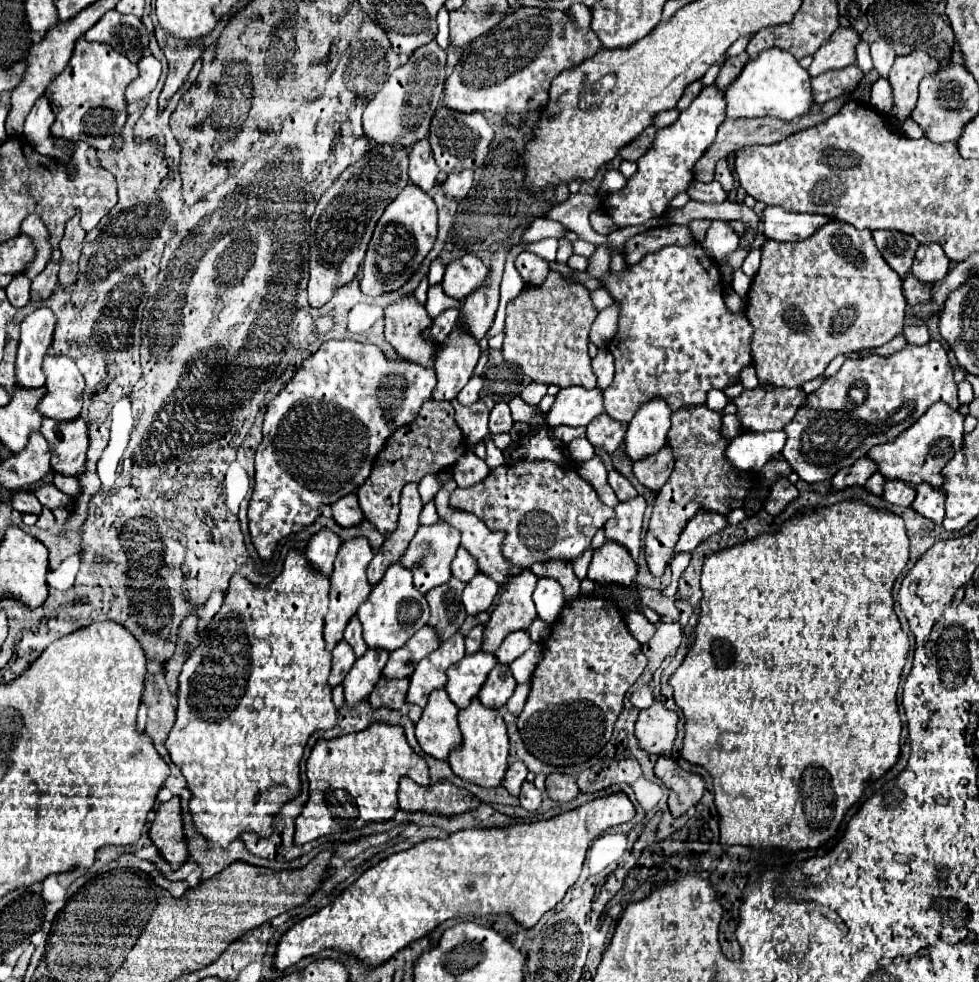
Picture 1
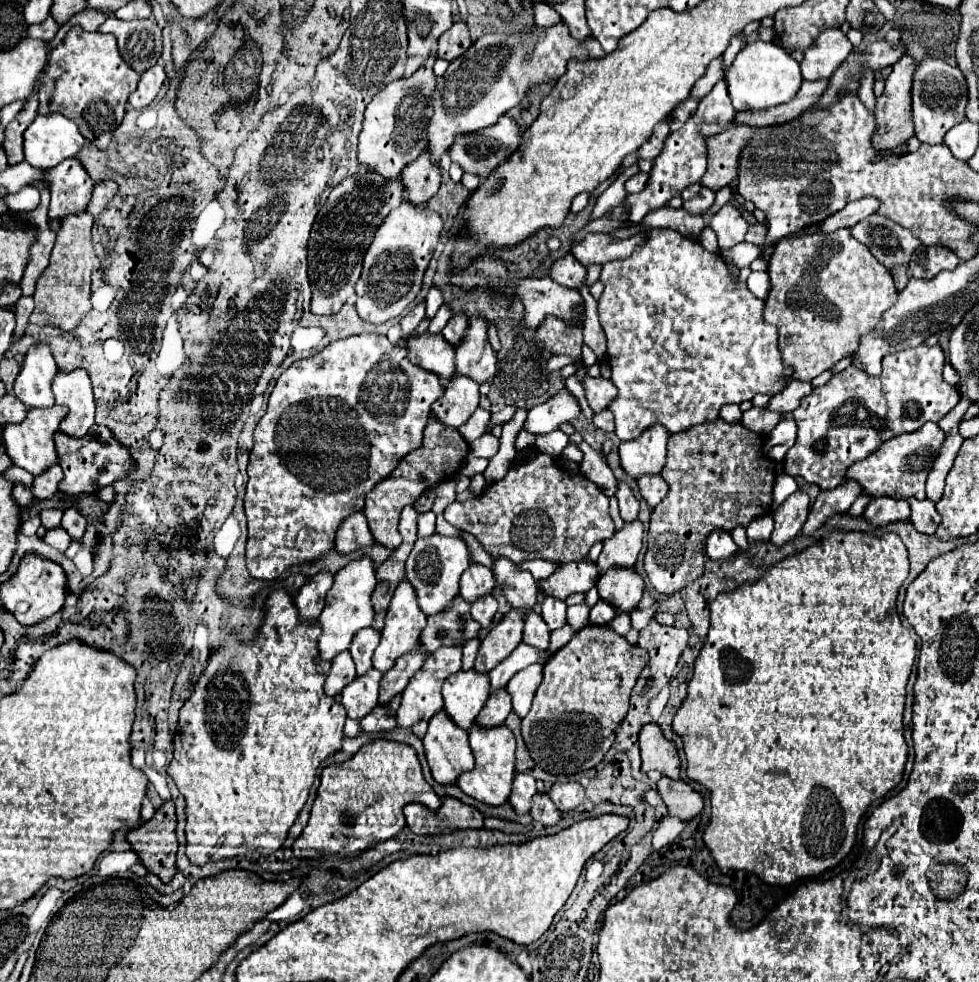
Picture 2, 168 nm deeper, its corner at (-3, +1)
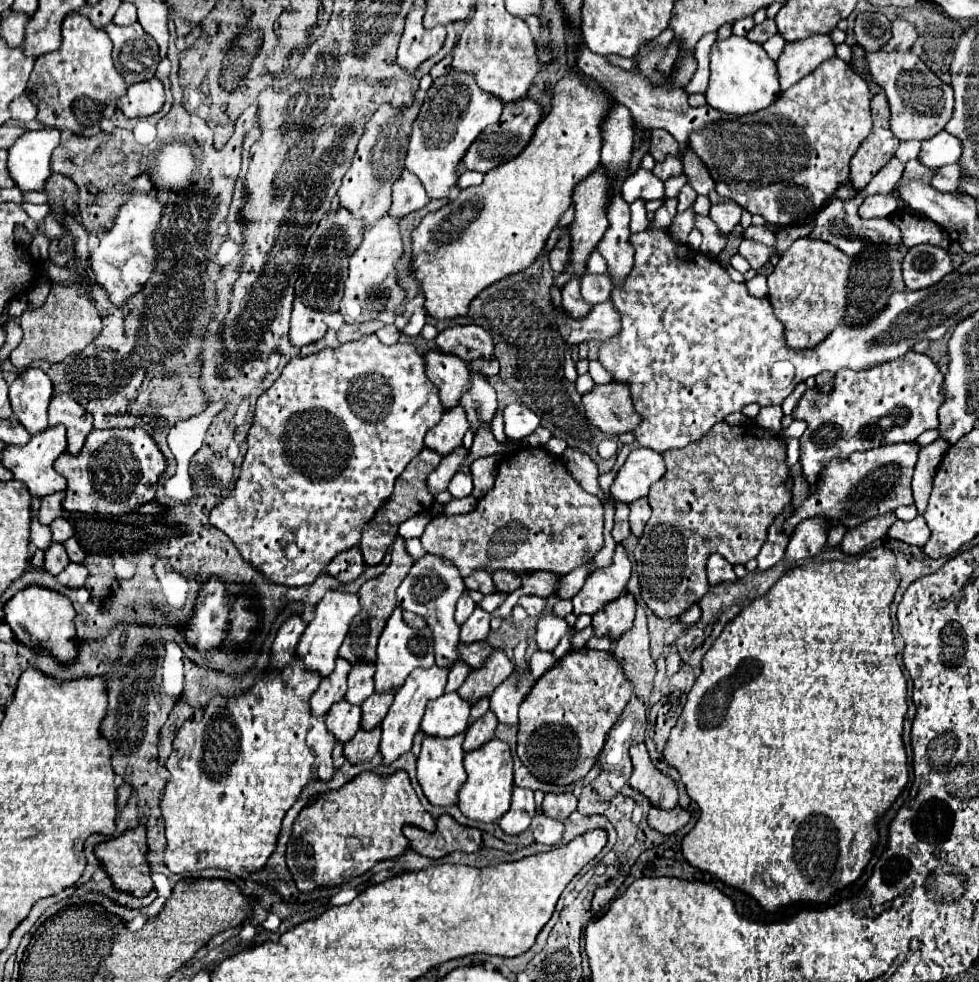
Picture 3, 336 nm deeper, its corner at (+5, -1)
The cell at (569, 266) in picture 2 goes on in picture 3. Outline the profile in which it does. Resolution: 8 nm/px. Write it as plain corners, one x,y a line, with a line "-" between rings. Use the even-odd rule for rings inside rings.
571,277
563,287
561,287
561,299
563,299
563,307
569,313
575,313
575,317
579,317
579,313
587,313
587,303
583,301
581,293
581,277

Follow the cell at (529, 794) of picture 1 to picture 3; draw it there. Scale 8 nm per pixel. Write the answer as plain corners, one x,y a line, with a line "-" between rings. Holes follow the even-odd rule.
537,813
531,821
531,827
533,831
533,837
537,843
545,843
545,845
557,845
561,841
561,835
563,835
563,823
561,821
555,821
551,817
547,817
545,813

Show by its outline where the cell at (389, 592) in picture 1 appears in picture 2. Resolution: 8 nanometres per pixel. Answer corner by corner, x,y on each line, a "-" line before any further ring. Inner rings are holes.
409,581
399,583
399,587
395,589
395,595
393,595
393,599
391,599
389,611
387,611
387,615
385,615
385,627
383,627
383,631
381,631
379,647
375,649
375,655
373,655
373,667
375,667
377,671
381,671
381,673
387,673
387,671
395,665
395,661
397,661
401,655
413,651
413,649
419,645
419,635
421,635
425,623
427,623
427,615
421,613
411,583
409,583

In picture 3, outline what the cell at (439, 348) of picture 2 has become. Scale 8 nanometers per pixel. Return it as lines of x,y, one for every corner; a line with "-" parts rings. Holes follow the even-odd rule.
429,349
423,353
427,377
437,385
443,407
453,407
459,403
459,393
467,385
469,369
455,355
445,355
439,349

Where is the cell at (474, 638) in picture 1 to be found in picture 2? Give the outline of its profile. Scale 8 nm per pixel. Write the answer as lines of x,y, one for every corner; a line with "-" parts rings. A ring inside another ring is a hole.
471,639
463,645
463,671
469,671
475,663
475,657
477,657
477,649
479,649
479,639

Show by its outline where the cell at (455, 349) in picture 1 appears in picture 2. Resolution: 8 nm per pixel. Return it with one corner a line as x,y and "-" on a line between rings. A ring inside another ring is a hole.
463,375
449,379
447,389
439,401
433,403
431,415
447,423
447,427
459,429
479,407
479,385

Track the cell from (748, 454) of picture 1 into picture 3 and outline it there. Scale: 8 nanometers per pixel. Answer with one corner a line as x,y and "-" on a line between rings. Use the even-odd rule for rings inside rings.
793,421
789,427
785,427
785,429
779,431
779,439
781,439
783,443
787,443
789,439
799,439
799,437
803,435
803,431
805,431
803,421

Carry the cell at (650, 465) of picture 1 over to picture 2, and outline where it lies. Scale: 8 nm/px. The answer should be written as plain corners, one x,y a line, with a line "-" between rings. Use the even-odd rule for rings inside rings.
645,475
637,481
637,485
639,485
641,497
647,501
649,509
655,509
667,493
667,483
663,481
661,475

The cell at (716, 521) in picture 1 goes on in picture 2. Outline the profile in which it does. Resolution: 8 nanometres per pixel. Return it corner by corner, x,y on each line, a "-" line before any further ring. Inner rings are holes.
713,531
705,541
705,551
713,561
731,561
737,555
737,545
729,533

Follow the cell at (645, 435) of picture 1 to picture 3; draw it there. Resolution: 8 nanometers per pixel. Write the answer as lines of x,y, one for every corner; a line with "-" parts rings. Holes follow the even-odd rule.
647,447
631,449
611,485
611,495
615,497
615,501
631,503
639,497
645,497
651,483
659,481
663,473
665,465
659,453

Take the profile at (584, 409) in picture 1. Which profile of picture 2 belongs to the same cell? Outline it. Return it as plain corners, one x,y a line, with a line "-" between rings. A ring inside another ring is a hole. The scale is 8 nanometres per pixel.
563,389
545,403
529,409
523,429
531,435
547,435
555,431
561,423
575,419
579,413
581,409
577,399
567,389

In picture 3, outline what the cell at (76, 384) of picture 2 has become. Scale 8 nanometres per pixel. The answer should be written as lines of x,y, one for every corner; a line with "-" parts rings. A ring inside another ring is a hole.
67,393
53,397
49,403
49,425
63,423
67,427
67,453
77,455
87,433
93,429
93,417

